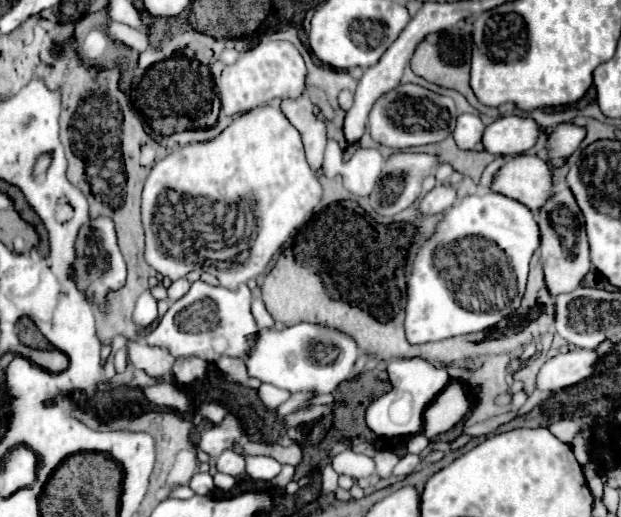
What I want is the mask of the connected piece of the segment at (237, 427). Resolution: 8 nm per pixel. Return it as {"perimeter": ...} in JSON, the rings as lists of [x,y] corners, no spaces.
{"perimeter":[[[228,413],[222,423],[214,425],[212,429],[206,429],[200,437],[198,447],[210,455],[210,459],[216,459],[218,455],[222,455],[226,449],[234,449],[234,445],[240,443],[244,431],[242,425],[238,421],[238,417],[234,417],[232,413]]]}

